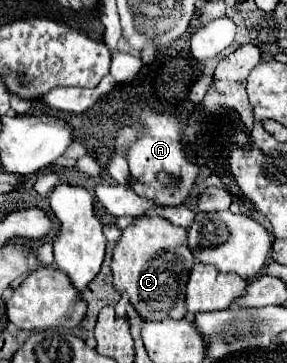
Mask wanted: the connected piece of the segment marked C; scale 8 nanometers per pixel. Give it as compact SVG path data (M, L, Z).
M153 215L135 217L133 223L123 229L121 239L113 249L113 285L129 295L131 305L147 319L183 319L185 309L185 285L195 259L187 247L187 229L173 225L169 219Z

